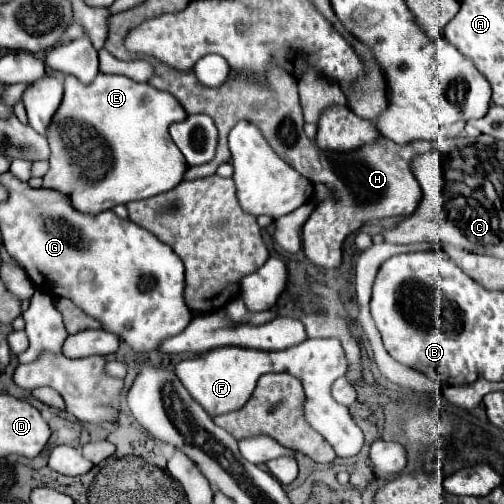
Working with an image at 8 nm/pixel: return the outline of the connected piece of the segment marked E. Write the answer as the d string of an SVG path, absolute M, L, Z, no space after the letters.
M98 73L92 83L84 85L74 75L66 75L64 101L46 135L52 155L50 171L44 177L44 187L70 195L74 207L80 213L90 215L108 211L114 205L126 205L130 201L148 199L170 191L180 181L184 181L188 163L172 141L168 127L176 121L184 121L186 117L188 115L184 107L176 101L174 95L160 91L148 83L136 83L124 75Z

